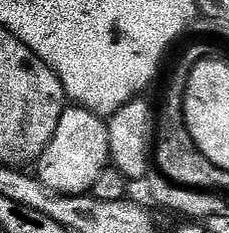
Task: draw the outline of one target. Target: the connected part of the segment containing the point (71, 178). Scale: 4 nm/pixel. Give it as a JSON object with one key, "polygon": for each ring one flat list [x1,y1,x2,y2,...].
{"polygon":[[69,104,66,105,63,116,59,120,59,128,55,128,55,136,49,141,36,163,35,174,44,186,54,190,56,194,89,194,95,180,99,180,99,176,110,162,109,128,106,119,100,114,92,114,84,106]]}

